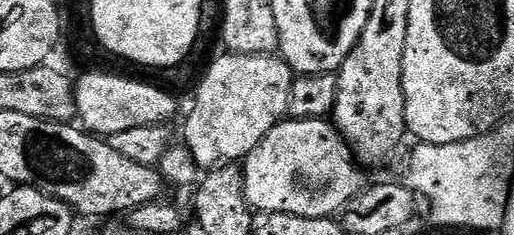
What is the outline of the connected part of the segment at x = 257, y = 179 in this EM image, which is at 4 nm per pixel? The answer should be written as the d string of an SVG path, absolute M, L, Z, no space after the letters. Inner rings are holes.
M285 118L279 125L272 127L270 133L266 133L266 137L260 142L252 152L242 161L242 170L244 172L244 196L248 202L248 206L253 212L265 211L266 213L286 213L294 217L306 217L307 219L326 219L335 216L346 205L346 201L350 201L350 197L354 197L365 186L366 180L363 179L361 168L352 157L352 151L348 148L348 144L344 142L343 137L335 126L328 119L290 119Z

